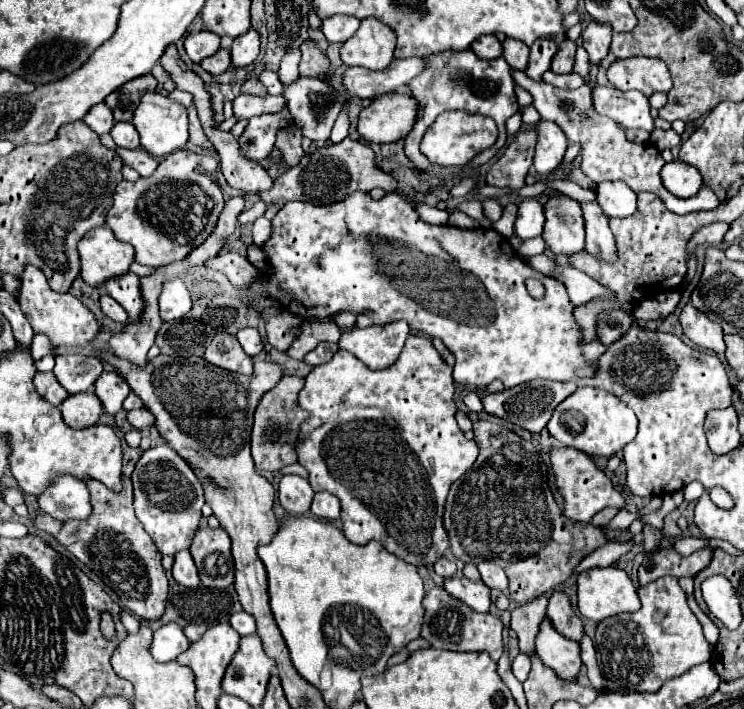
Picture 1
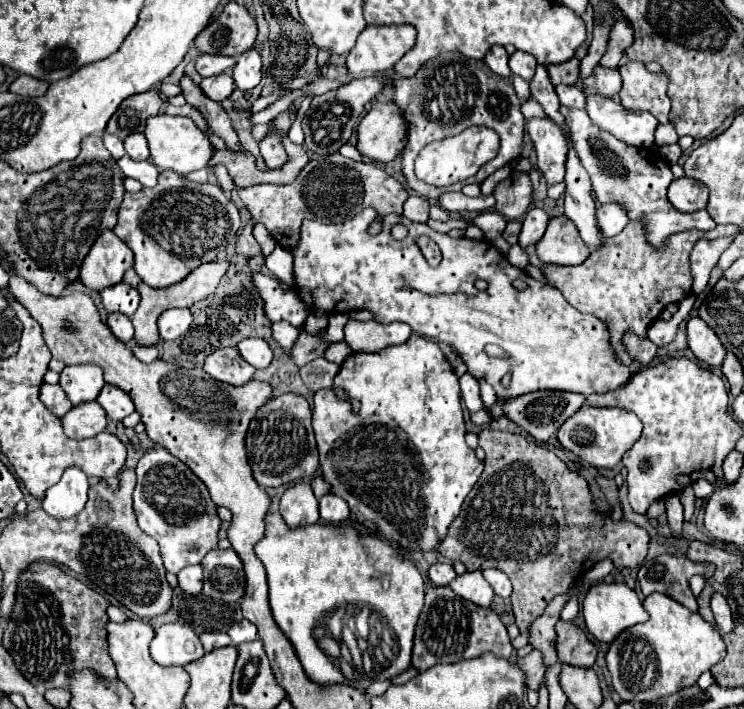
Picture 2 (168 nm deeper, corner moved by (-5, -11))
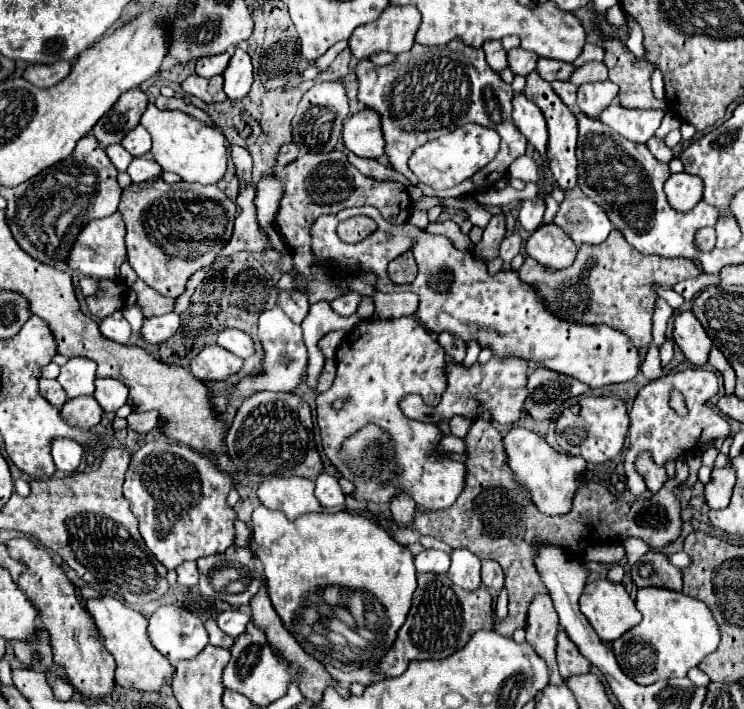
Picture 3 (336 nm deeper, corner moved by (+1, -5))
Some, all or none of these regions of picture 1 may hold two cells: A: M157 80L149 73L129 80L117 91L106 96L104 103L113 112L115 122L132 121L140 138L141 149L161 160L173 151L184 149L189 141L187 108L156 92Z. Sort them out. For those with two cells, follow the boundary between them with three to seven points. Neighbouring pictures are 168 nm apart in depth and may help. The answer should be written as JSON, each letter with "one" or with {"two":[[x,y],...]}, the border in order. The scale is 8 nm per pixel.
{"A":{"two":[[155,91],[146,91],[139,98],[132,112],[132,120]]}}

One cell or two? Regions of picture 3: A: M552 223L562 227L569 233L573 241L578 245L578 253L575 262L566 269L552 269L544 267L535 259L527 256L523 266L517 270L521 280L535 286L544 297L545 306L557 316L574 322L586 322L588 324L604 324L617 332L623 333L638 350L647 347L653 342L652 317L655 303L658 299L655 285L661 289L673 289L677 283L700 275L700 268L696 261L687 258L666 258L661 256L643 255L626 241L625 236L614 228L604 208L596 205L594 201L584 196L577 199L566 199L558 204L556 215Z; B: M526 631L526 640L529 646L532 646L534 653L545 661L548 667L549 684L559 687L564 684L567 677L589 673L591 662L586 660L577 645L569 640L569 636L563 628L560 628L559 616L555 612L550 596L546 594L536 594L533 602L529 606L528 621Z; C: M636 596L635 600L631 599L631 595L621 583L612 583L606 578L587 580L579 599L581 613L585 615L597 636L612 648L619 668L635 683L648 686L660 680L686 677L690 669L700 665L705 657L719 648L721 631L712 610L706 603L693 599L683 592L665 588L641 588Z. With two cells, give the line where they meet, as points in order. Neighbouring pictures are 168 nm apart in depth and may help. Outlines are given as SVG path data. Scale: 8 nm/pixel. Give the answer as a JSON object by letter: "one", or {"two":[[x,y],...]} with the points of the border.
{"A":{"two":[[613,227],[602,241],[597,243],[585,242],[578,246]]},"B":{"two":[[559,627],[555,637],[555,659],[559,674],[564,679]]},"C":{"two":[[635,600],[636,608],[641,613],[640,621],[618,636],[610,646]]}}

